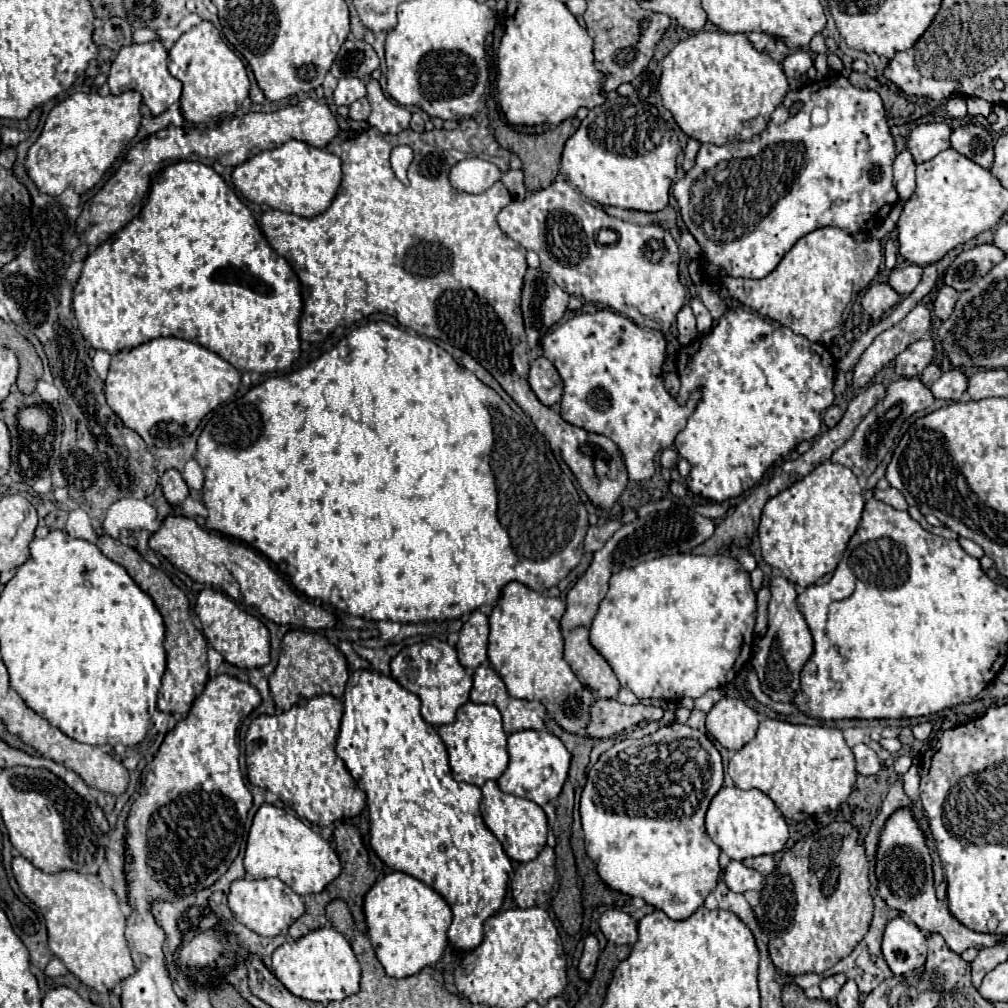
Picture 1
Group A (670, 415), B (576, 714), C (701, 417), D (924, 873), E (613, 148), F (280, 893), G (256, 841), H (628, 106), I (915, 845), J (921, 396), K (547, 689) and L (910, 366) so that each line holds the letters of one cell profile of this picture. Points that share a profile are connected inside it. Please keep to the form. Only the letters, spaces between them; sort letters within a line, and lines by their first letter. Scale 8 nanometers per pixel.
A
B K
C
D I
E H
F
G
J
L

